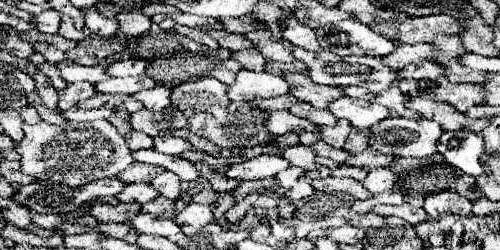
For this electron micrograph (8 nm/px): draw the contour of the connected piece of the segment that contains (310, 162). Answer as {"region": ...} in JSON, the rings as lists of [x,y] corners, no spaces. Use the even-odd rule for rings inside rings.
{"region":[[[305,145],[287,147],[281,155],[289,161],[289,165],[301,167],[311,179],[315,179],[315,177],[329,177],[329,175],[331,175],[331,169],[319,167],[319,165],[315,163],[315,157],[317,157],[317,155],[311,151],[311,147],[305,147]]]}

